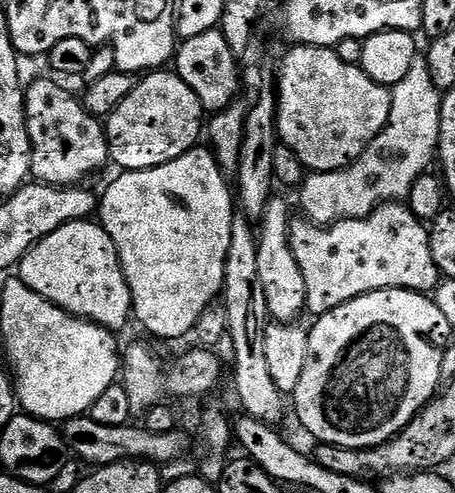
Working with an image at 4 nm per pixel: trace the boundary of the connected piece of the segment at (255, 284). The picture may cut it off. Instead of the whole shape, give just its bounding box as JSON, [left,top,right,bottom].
[221,216,285,424]

